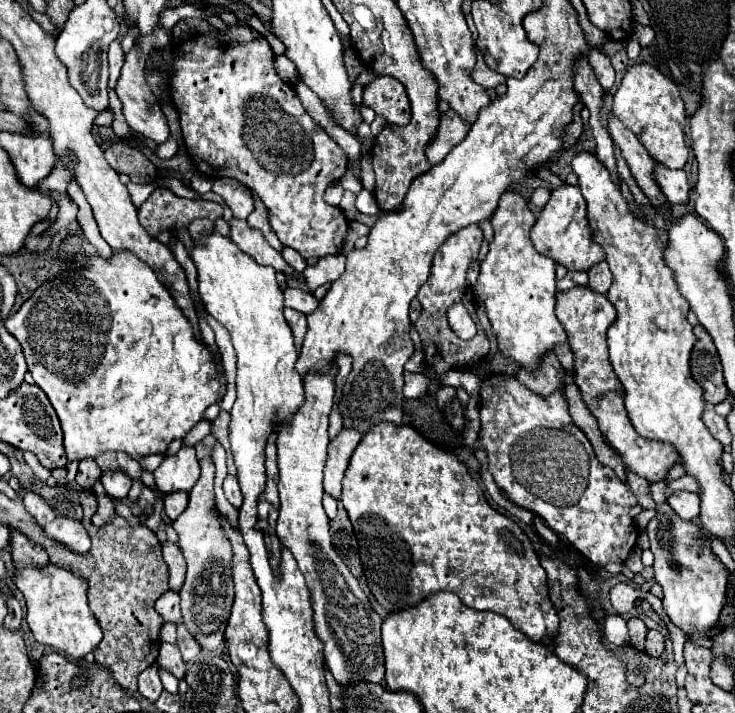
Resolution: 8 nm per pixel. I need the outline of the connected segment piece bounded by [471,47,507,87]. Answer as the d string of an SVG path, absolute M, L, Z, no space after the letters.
M475 47L475 53L477 53L477 63L475 63L473 71L471 71L471 79L473 79L475 83L483 85L483 87L495 87L495 85L499 85L499 83L505 83L507 77L503 77L501 73L489 69L489 67L485 65L485 61L483 61L481 51L479 51L477 47Z

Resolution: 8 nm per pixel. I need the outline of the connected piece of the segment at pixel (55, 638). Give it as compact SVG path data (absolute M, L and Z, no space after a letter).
M49 563L47 567L23 567L15 569L13 583L25 597L27 625L41 645L53 647L57 653L71 655L81 661L101 641L101 627L95 623L91 609L87 607L87 581L73 571Z

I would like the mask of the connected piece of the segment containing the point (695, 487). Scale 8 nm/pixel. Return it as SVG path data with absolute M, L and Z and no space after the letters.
M685 475L677 481L669 481L669 489L671 491L679 491L679 489L685 489L685 491L693 491L693 493L701 493L699 489L699 483L691 477L691 475Z

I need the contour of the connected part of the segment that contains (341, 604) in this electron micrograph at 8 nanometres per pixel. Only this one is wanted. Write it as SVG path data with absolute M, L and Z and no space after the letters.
M333 365L329 373L319 371L307 371L303 375L303 389L305 389L305 401L303 405L293 413L293 417L279 427L277 435L277 467L279 467L279 519L277 521L277 537L285 549L293 553L297 559L297 565L307 581L307 587L311 591L311 607L315 613L315 633L325 645L325 663L329 665L333 677L343 683L377 683L385 685L385 661L383 661L383 649L381 649L381 617L371 607L367 595L361 591L359 581L351 575L347 565L341 561L341 557L335 553L331 545L329 535L329 519L323 511L321 497L323 497L323 467L327 459L327 445L329 445L329 413L333 407L333 395L335 395L335 375L337 367Z

